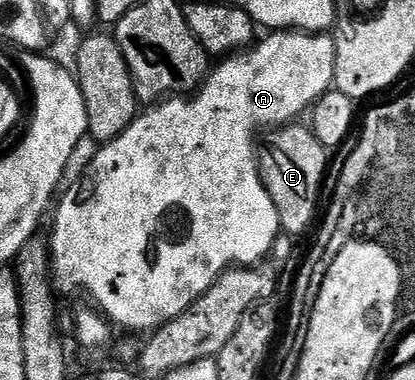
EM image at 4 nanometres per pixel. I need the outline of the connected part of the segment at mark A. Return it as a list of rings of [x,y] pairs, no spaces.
[[[279,30],[277,32],[270,32],[265,35],[267,38],[261,42],[261,40],[255,41],[253,44],[246,47],[245,50],[239,50],[237,54],[232,54],[221,59],[222,62],[213,67],[210,73],[207,74],[205,82],[198,87],[197,90],[193,91],[189,96],[170,96],[165,100],[159,101],[157,104],[151,105],[149,108],[143,109],[139,113],[137,118],[132,120],[132,124],[127,130],[124,131],[120,136],[116,136],[112,141],[105,143],[98,151],[94,154],[94,159],[86,166],[86,171],[82,174],[82,179],[67,192],[66,195],[63,193],[61,195],[60,201],[57,203],[56,209],[53,211],[54,214],[54,231],[48,234],[48,241],[50,244],[50,273],[53,275],[52,281],[54,283],[55,291],[62,292],[62,290],[82,290],[86,289],[86,294],[91,303],[101,313],[105,314],[107,318],[110,319],[111,323],[117,324],[118,322],[122,326],[127,326],[128,329],[134,330],[148,330],[147,332],[155,332],[161,329],[162,326],[168,324],[172,320],[176,320],[183,312],[189,309],[191,305],[198,298],[205,295],[210,288],[212,288],[214,282],[217,281],[219,277],[231,267],[253,267],[255,264],[261,263],[263,259],[267,257],[268,254],[268,243],[272,243],[276,240],[278,234],[280,233],[280,227],[278,225],[278,213],[276,212],[276,204],[272,201],[267,201],[266,205],[266,240],[262,239],[262,234],[260,231],[254,227],[254,202],[250,199],[250,181],[257,179],[260,174],[260,153],[258,154],[258,133],[261,132],[265,126],[270,126],[269,128],[281,128],[287,124],[293,123],[302,113],[309,111],[313,107],[314,103],[326,93],[327,90],[331,89],[334,85],[334,65],[336,64],[336,48],[334,47],[334,38],[331,37],[329,33],[323,32],[321,34],[308,34],[301,30]]]

